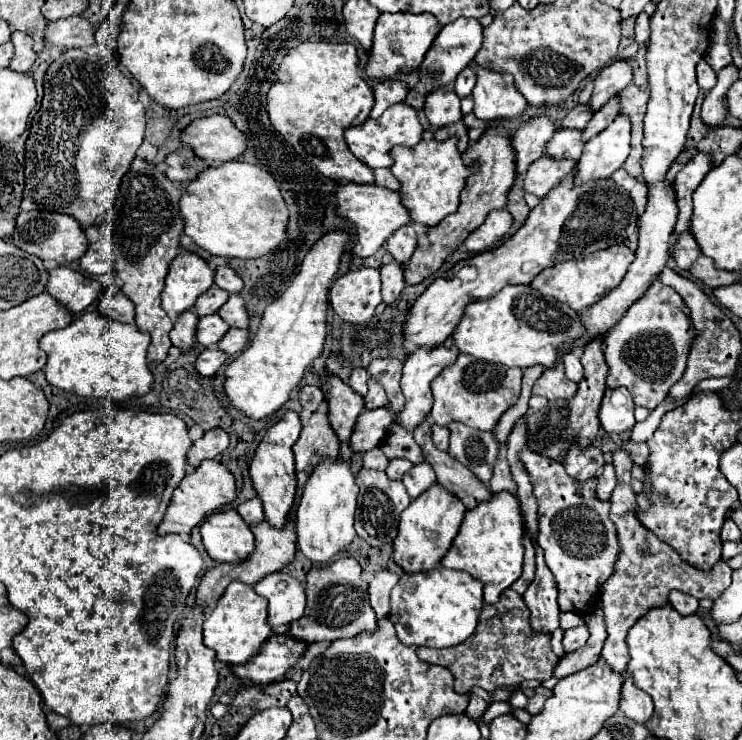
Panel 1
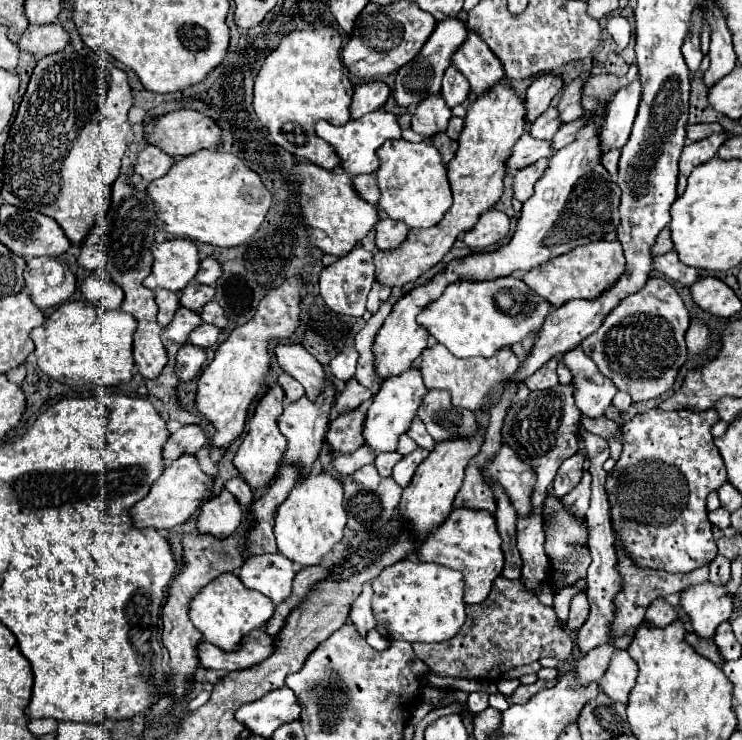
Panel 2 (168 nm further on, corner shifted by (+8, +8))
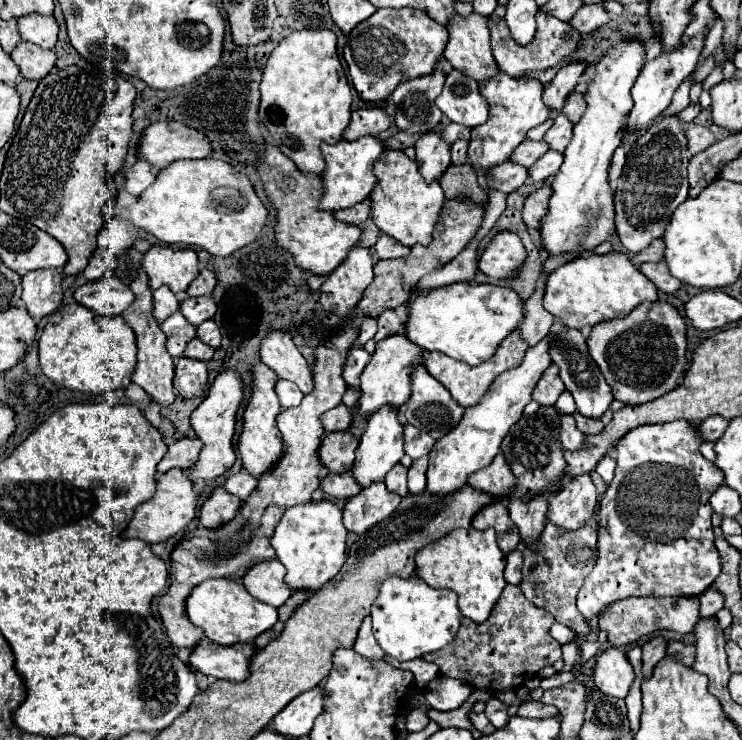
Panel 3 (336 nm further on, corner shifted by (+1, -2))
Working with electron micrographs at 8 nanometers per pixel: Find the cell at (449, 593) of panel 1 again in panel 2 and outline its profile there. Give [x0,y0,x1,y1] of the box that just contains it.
[372,560,466,642]

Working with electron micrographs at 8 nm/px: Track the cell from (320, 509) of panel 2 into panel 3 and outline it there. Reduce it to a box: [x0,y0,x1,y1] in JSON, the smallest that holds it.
[271,500,347,594]

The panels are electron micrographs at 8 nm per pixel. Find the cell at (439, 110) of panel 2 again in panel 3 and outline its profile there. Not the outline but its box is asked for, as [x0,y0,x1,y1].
[415,132,451,182]

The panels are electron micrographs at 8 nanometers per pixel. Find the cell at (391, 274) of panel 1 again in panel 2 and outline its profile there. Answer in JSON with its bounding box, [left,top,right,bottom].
[366,282,390,314]

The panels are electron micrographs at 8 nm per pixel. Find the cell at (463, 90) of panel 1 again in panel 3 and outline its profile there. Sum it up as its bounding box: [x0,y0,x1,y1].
[437,68,489,128]

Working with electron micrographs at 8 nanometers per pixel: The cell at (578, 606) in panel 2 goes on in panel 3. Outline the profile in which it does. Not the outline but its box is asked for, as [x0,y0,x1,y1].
[577,420,723,620]

